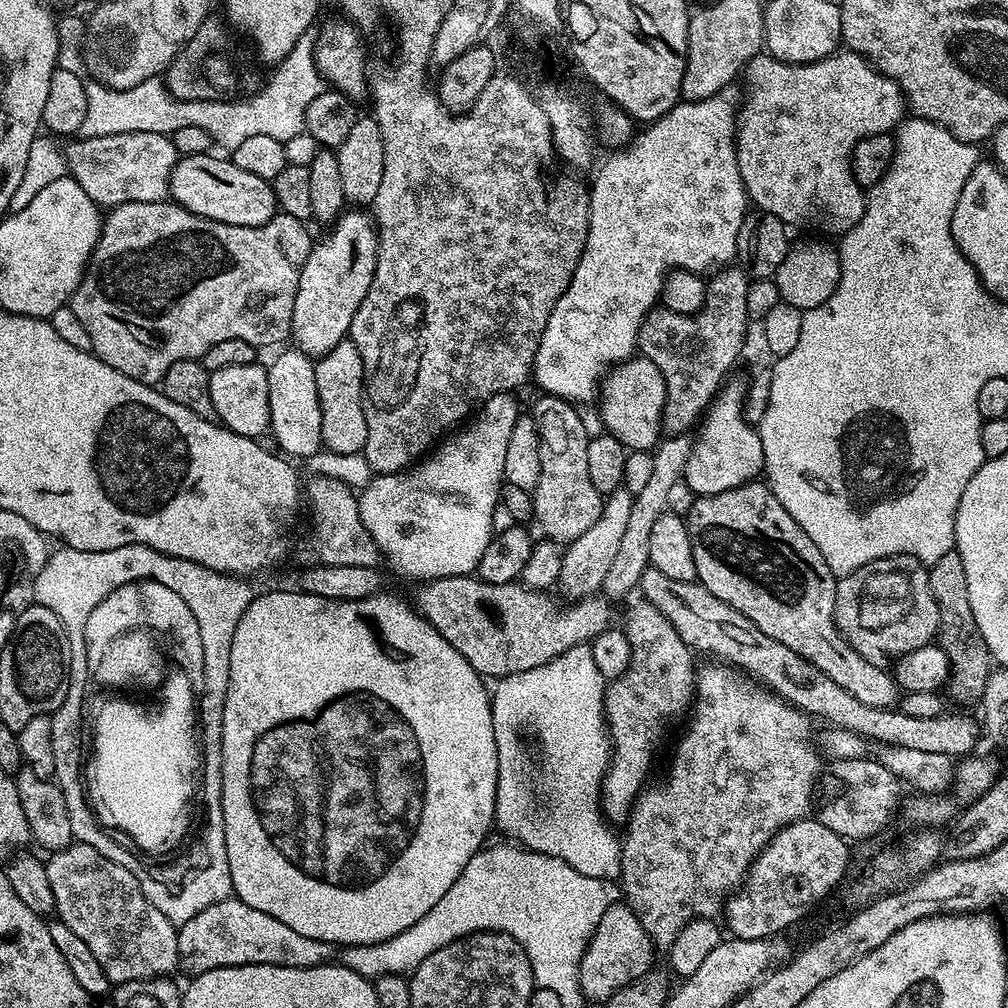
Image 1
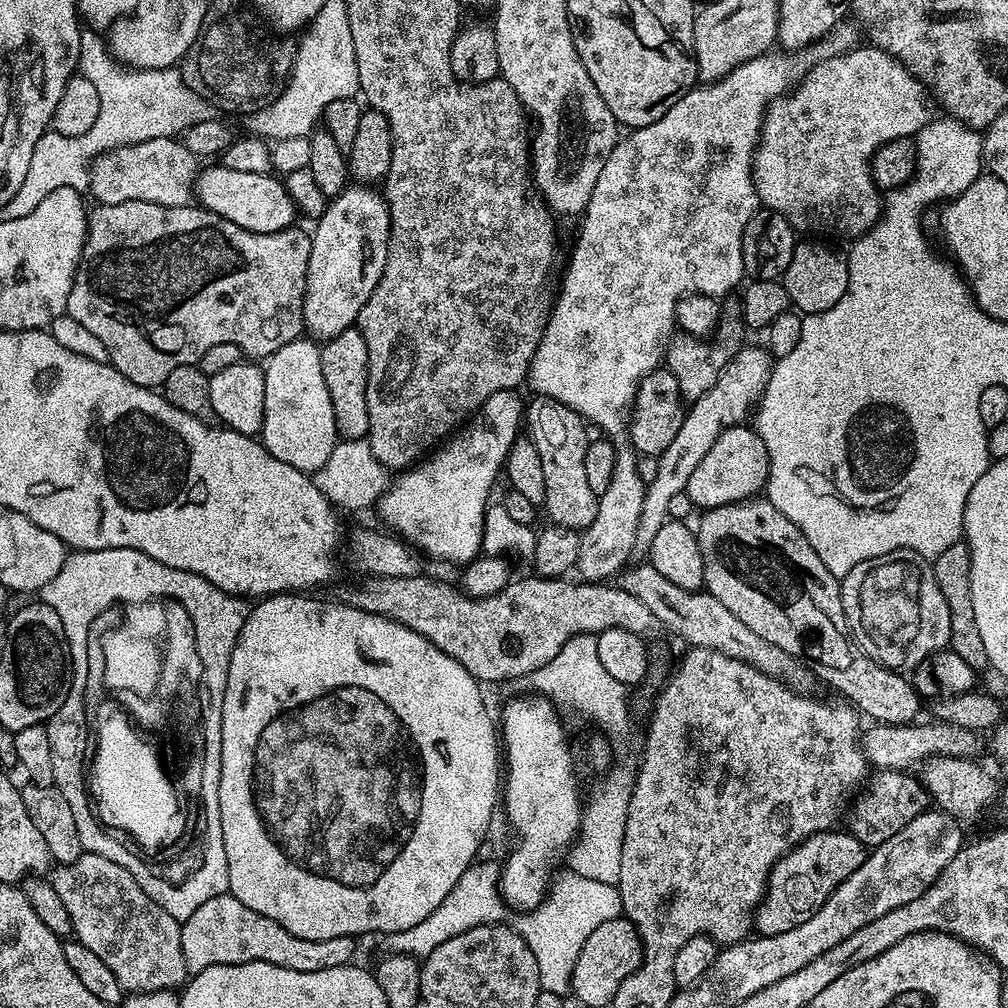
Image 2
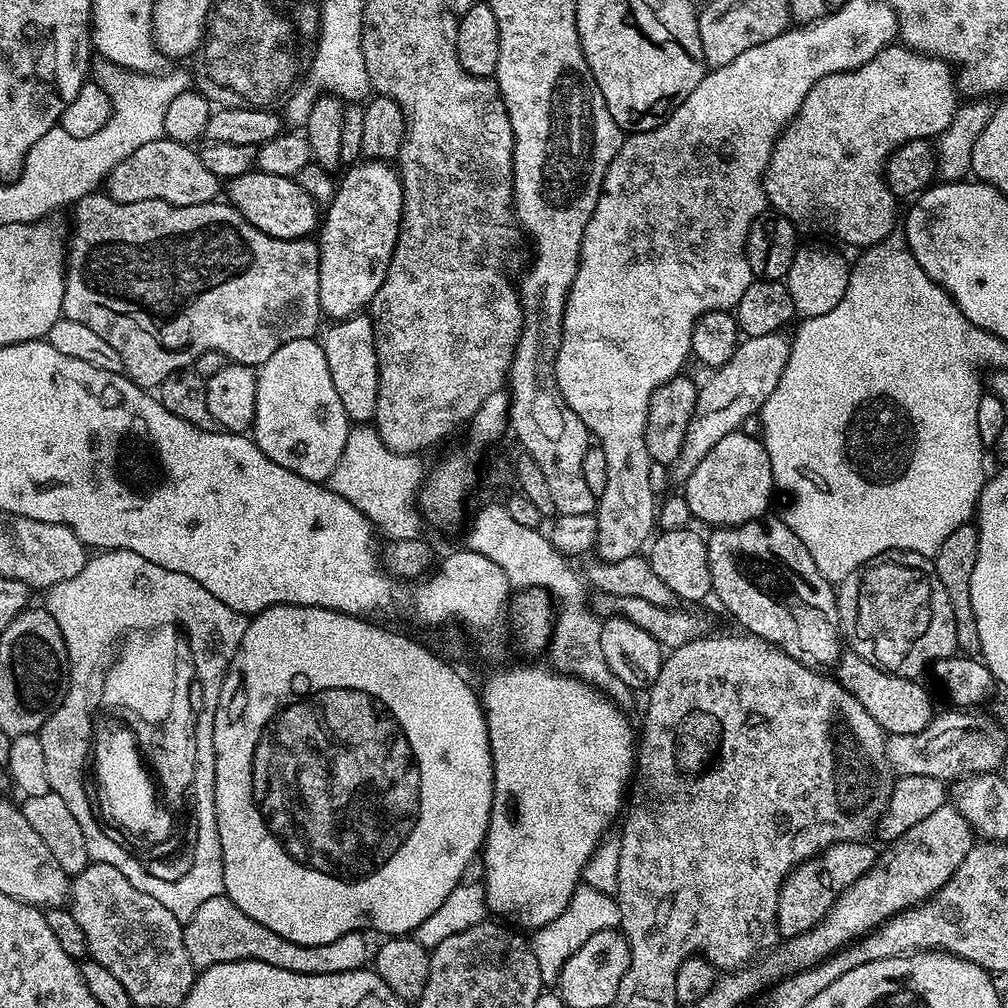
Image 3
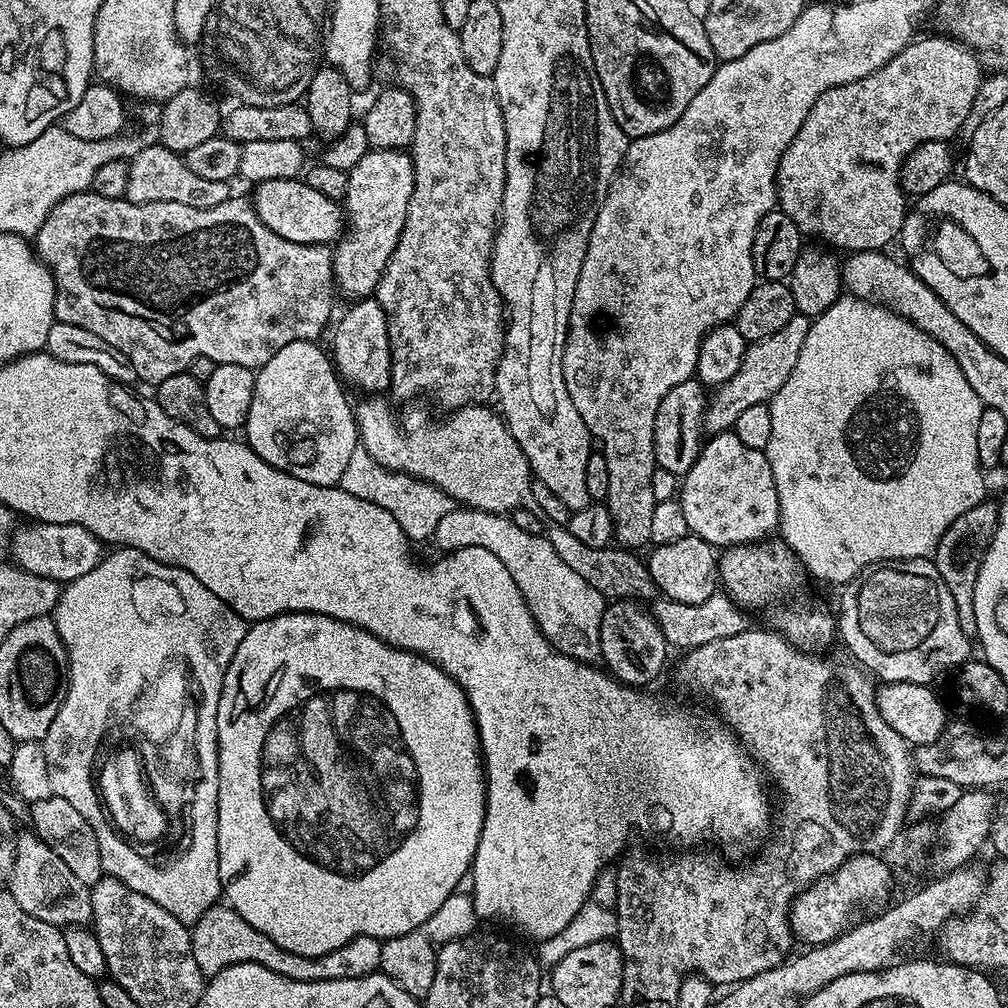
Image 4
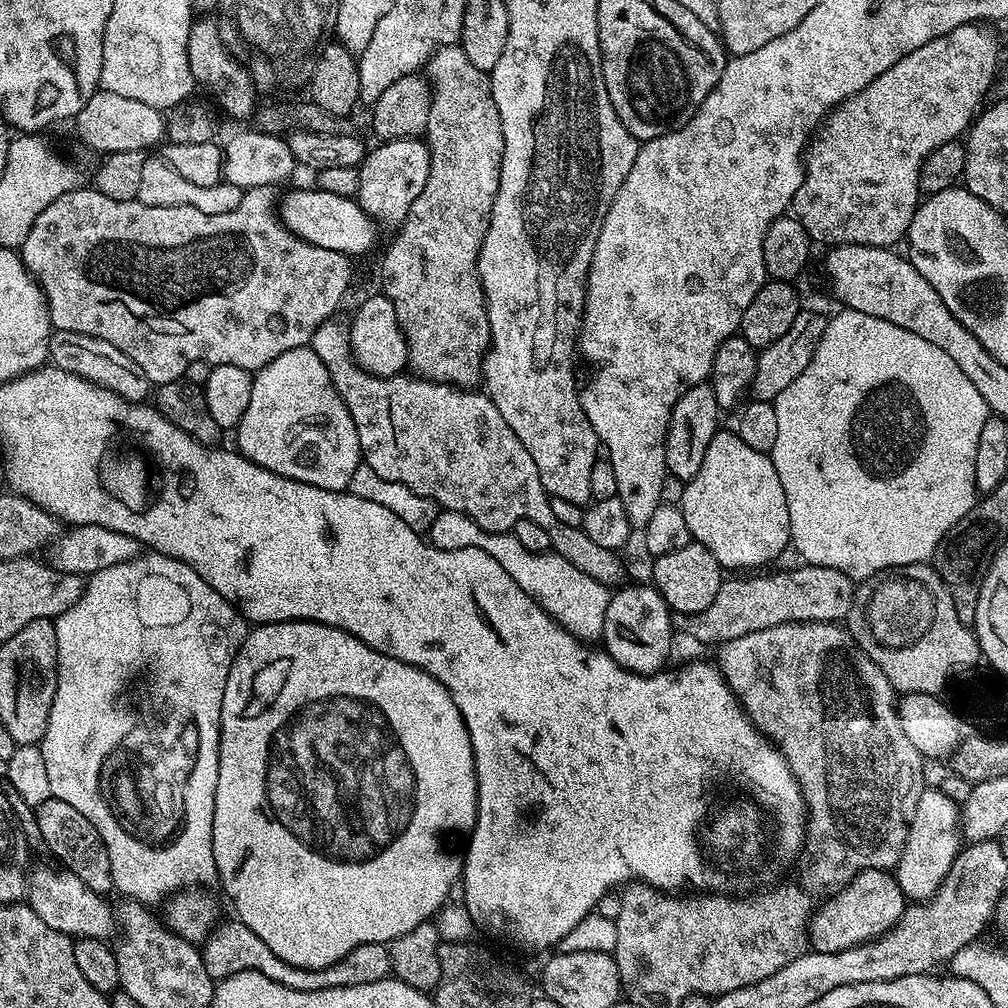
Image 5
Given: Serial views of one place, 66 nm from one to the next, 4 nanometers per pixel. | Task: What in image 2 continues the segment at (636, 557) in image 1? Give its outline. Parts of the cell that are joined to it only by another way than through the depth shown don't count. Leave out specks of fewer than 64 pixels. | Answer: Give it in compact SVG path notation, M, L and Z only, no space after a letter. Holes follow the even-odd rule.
M741 347L740 351L734 354L734 358L730 358L730 362L722 370L722 374L718 374L718 382L714 382L714 386L710 386L710 390L706 390L706 394L702 394L702 398L691 401L690 407L684 413L682 426L678 426L678 435L674 437L674 442L670 442L670 446L666 446L666 450L662 450L662 454L656 457L658 471L654 474L654 482L646 485L644 490L642 515L638 517L638 534L634 534L633 553L648 553L650 542L654 542L654 534L658 534L658 530L662 530L662 526L670 518L668 514L670 502L677 494L686 491L690 482L690 474L694 474L694 470L698 470L698 462L702 462L702 458L706 458L710 446L714 446L714 442L724 431L737 427L743 421L740 419L748 411L749 415L757 407L760 397L764 395L764 387L768 385L773 363L774 356L771 356L766 349Z

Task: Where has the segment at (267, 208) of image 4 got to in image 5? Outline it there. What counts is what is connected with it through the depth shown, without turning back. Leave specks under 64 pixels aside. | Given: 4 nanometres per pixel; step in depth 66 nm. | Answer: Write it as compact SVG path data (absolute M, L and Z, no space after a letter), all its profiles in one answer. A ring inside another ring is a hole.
M315 186L296 188L279 197L278 215L280 222L298 238L322 246L322 250L338 250L349 258L357 258L376 244L376 221L366 215L360 203L350 196L326 194L326 190Z

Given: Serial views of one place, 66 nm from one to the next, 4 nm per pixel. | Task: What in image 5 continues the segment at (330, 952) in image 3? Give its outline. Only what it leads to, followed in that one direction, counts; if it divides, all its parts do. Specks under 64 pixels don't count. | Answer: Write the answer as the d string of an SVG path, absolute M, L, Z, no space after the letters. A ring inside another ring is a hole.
M238 918L225 919L217 923L213 933L202 945L202 955L206 974L210 974L213 982L225 980L239 972L257 972L266 974L274 982L282 982L282 986L290 986L290 990L326 990L334 986L362 986L362 982L378 982L392 976L392 963L386 944L367 944L358 946L346 954L334 966L326 966L322 970L306 970L302 966L292 966L290 962L282 962L250 926L246 926Z

